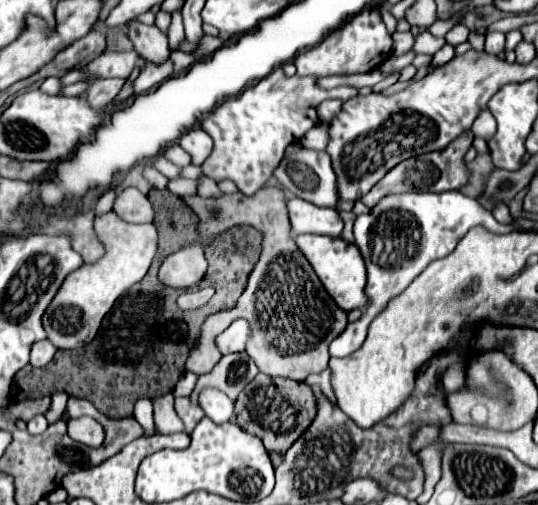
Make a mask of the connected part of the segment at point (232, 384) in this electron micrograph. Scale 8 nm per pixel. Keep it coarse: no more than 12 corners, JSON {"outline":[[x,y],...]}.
{"outline":[[242,351],[224,355],[200,375],[190,395],[198,404],[202,387],[216,387],[232,401],[258,375]]}

